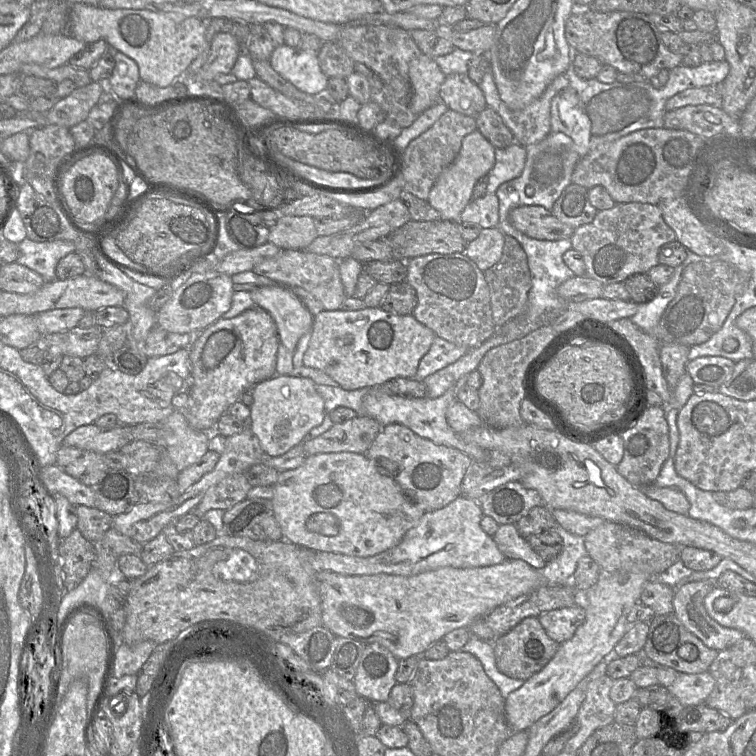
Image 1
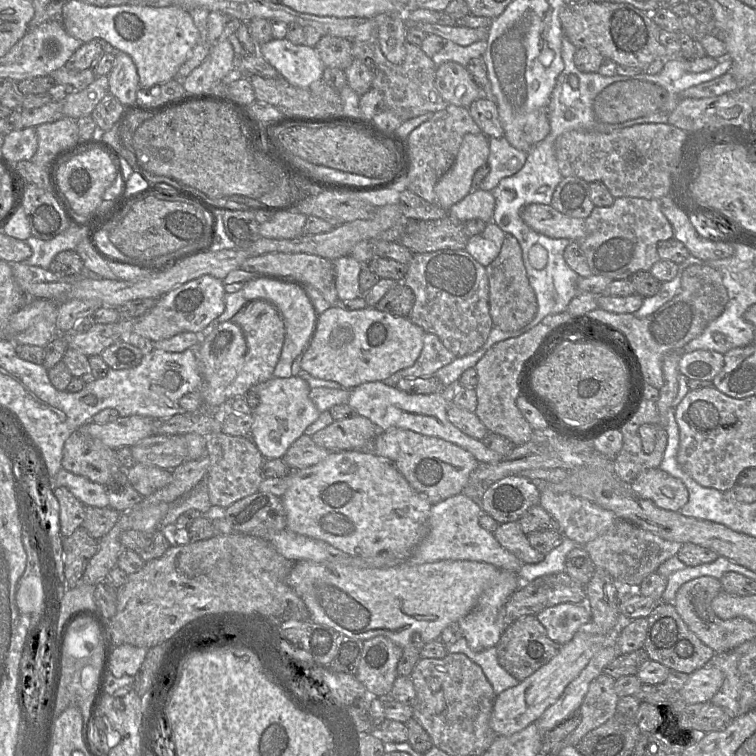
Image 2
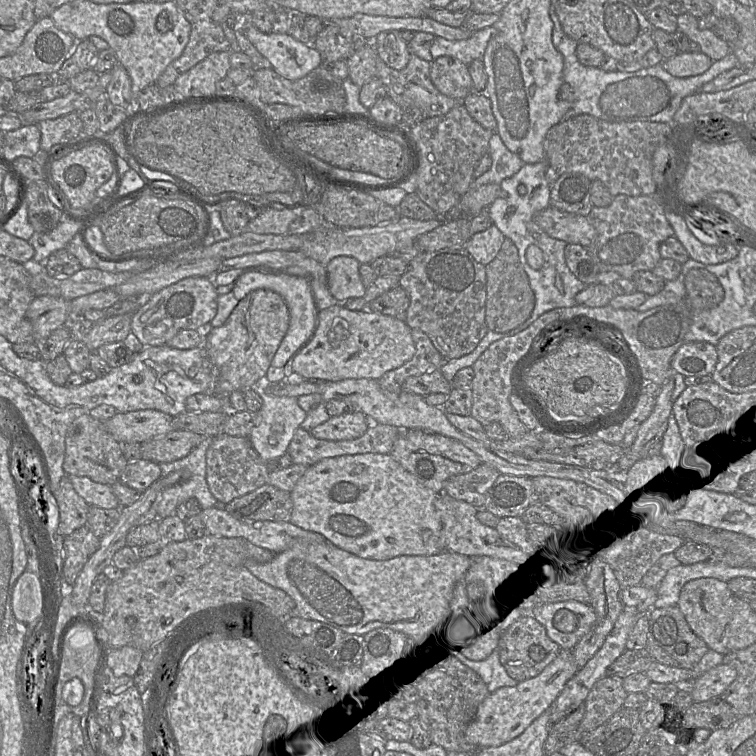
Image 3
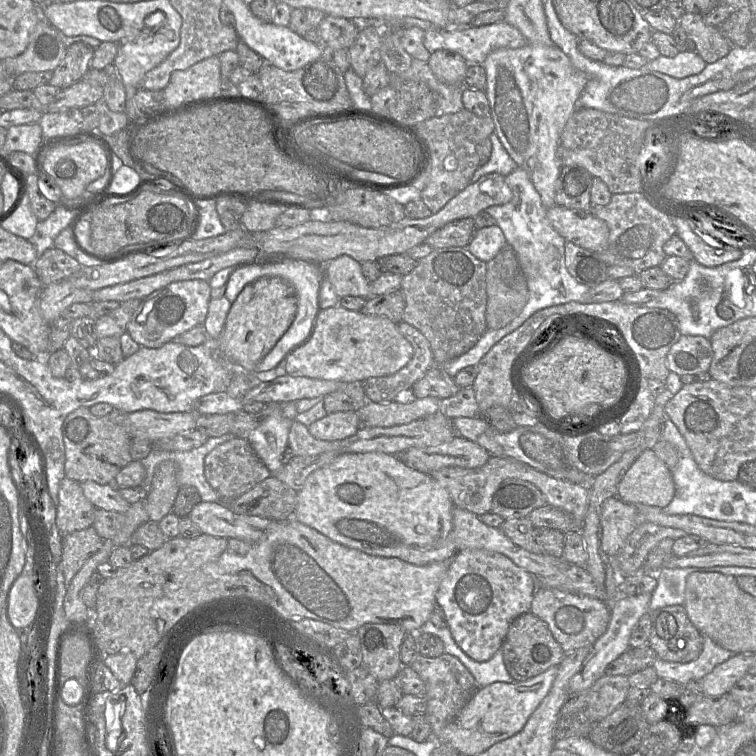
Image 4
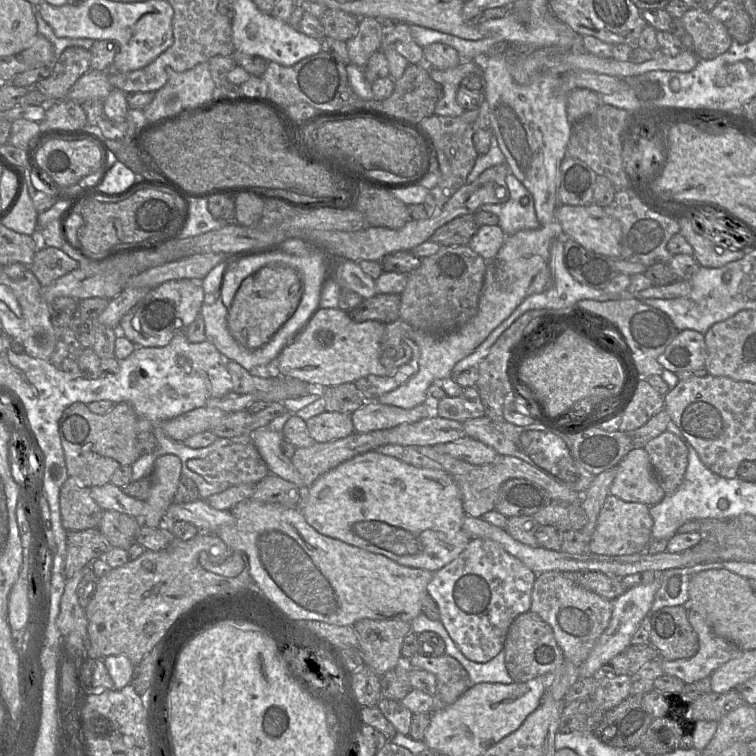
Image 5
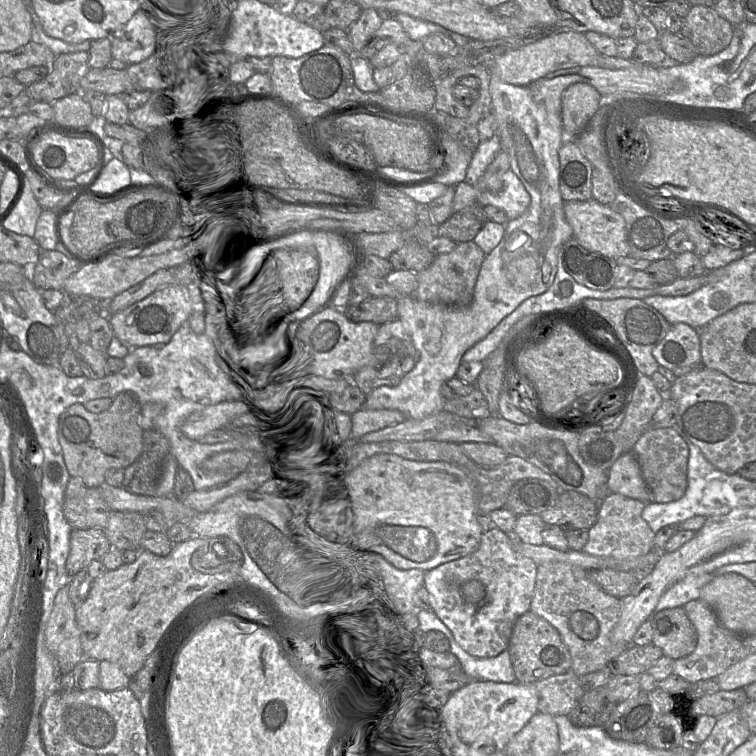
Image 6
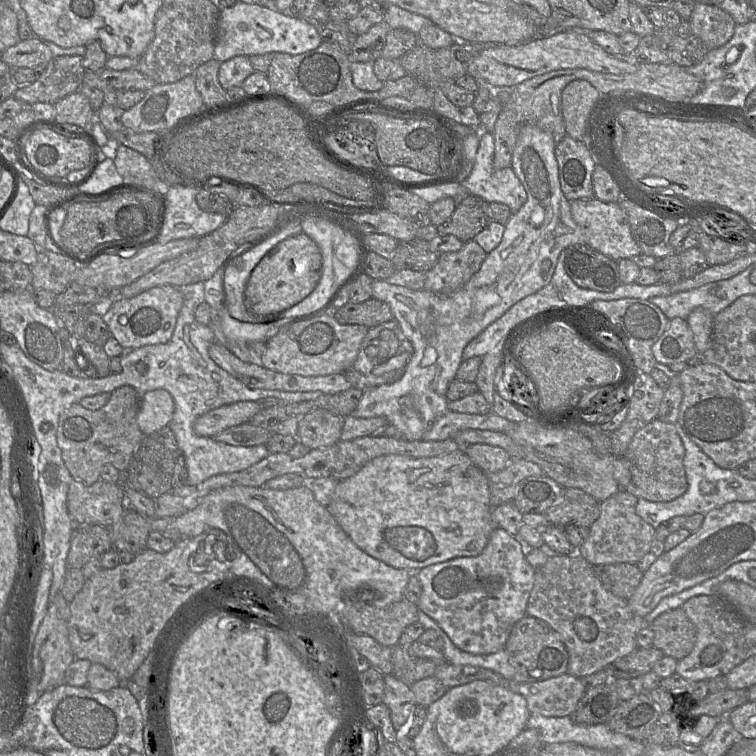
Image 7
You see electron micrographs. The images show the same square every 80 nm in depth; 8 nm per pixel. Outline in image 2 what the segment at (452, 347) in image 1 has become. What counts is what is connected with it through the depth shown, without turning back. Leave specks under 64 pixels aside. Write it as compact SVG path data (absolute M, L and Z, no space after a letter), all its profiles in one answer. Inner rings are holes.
M425 333L423 348L416 362L394 373L388 378L387 383L395 386L403 378L433 376L437 370L450 364L455 358L436 335Z

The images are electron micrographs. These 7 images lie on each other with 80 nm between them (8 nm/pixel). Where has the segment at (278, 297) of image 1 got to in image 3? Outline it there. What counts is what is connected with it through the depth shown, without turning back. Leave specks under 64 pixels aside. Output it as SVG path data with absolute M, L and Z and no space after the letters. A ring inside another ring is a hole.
M246 271L238 277L234 283L232 292L238 300L247 296L257 289L269 289L282 296L286 302L290 313L290 324L284 336L281 347L271 362L272 367L284 367L295 354L300 352L305 346L312 327L318 319L319 310L315 305L311 284L305 279L287 273L262 273L257 271Z

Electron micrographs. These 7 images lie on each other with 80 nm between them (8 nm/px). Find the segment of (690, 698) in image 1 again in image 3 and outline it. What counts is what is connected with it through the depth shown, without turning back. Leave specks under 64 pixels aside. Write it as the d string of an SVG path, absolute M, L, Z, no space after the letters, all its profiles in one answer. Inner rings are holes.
M725 663L708 670L695 680L694 688L690 693L693 702L721 697L736 677L736 669Z

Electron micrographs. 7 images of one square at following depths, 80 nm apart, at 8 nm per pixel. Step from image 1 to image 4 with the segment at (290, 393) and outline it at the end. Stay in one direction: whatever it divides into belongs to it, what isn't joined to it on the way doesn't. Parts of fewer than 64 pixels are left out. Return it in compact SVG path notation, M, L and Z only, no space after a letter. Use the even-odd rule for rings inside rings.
M274 406L272 413L248 435L251 447L270 470L271 475L284 466L282 454L288 445L293 421L283 416L282 406Z

